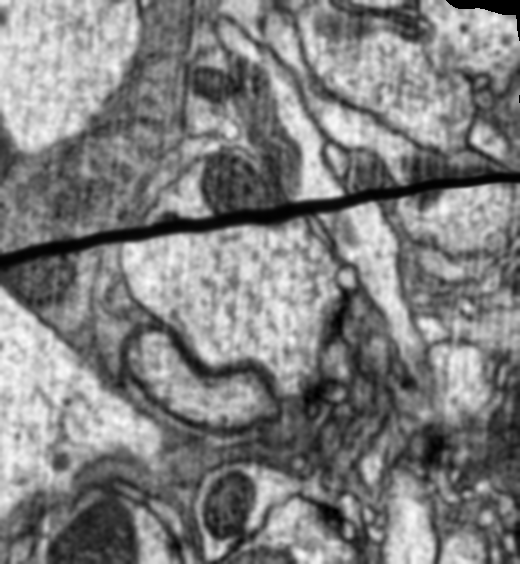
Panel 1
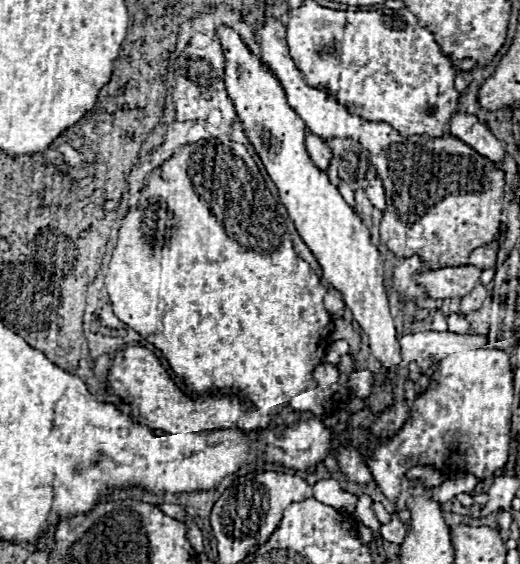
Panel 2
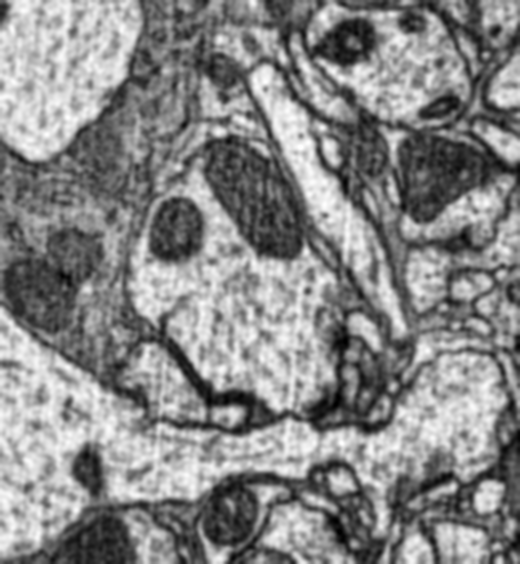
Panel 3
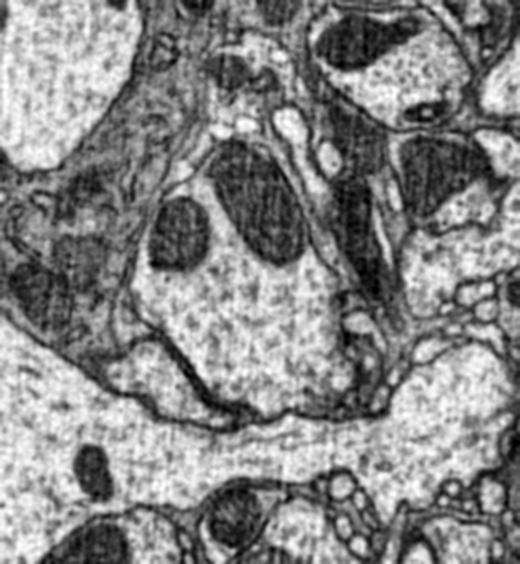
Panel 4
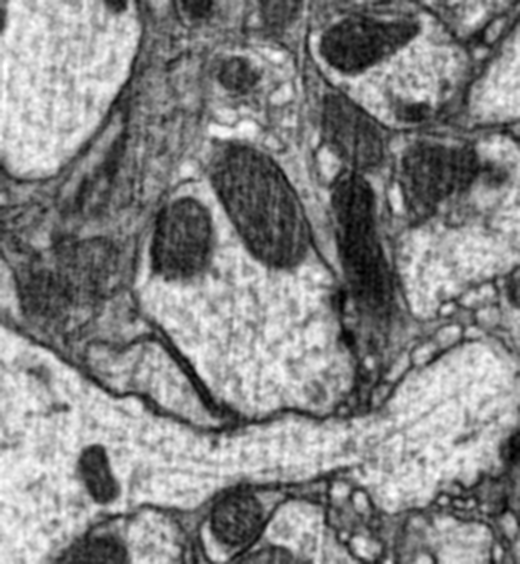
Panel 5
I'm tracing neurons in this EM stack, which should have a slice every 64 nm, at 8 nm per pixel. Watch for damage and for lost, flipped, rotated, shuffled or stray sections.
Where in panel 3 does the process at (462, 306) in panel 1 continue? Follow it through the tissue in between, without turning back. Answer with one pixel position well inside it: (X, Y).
(481, 327)

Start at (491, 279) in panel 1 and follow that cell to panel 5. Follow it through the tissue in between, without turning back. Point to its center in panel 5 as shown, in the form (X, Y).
(489, 318)

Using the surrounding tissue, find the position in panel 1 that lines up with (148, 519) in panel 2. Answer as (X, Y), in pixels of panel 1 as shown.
(131, 514)

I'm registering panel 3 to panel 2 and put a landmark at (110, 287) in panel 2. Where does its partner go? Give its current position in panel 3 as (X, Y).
(126, 283)

